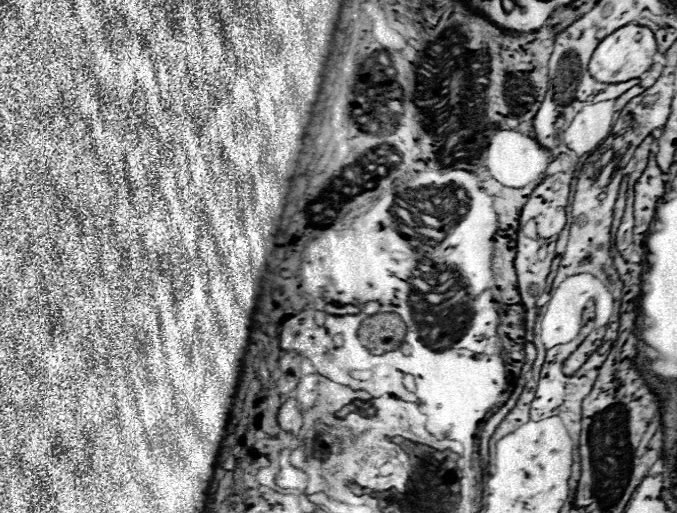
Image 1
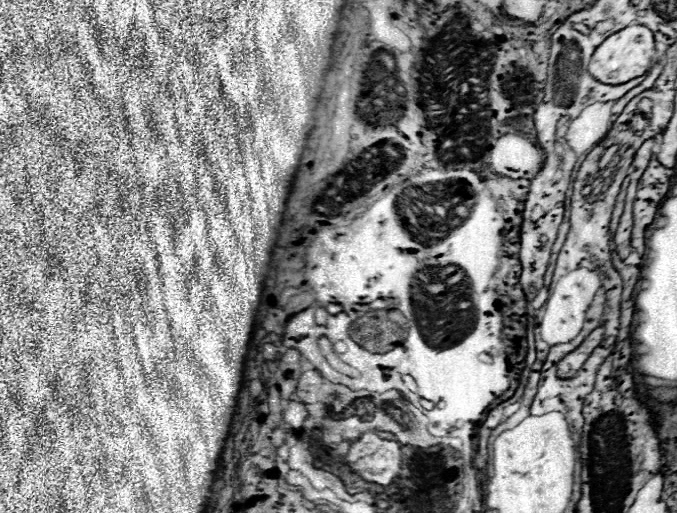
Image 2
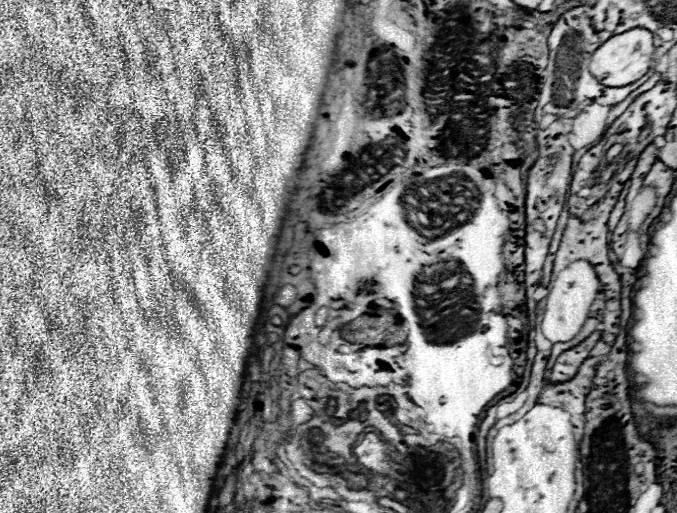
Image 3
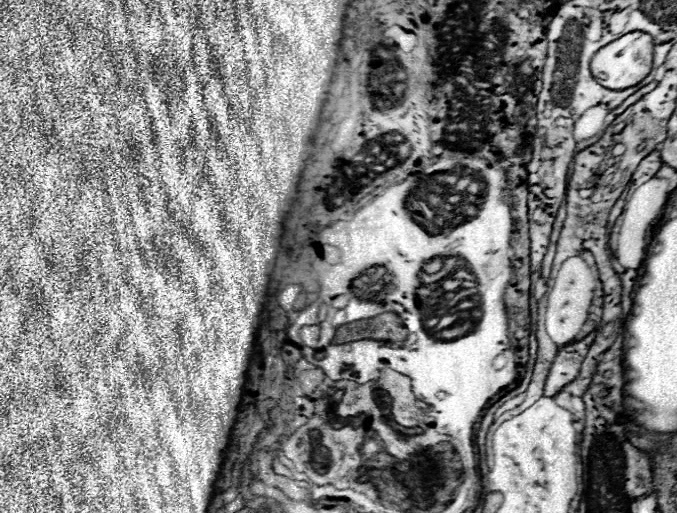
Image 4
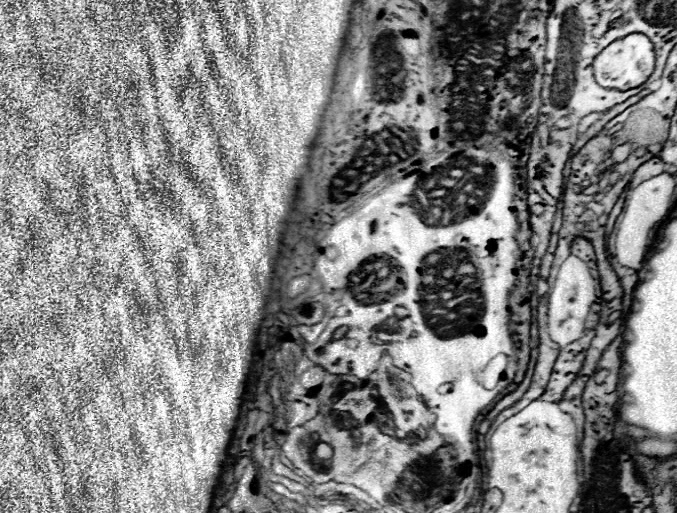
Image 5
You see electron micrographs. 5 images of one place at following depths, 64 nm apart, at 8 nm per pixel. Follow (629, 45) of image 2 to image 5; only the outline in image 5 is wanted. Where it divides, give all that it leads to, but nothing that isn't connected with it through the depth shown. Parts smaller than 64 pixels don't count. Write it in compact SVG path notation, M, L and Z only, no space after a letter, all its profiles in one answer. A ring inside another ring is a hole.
M628 34L612 44L608 44L592 62L594 78L600 86L610 90L630 90L648 80L654 70L654 46L652 40L644 34Z

